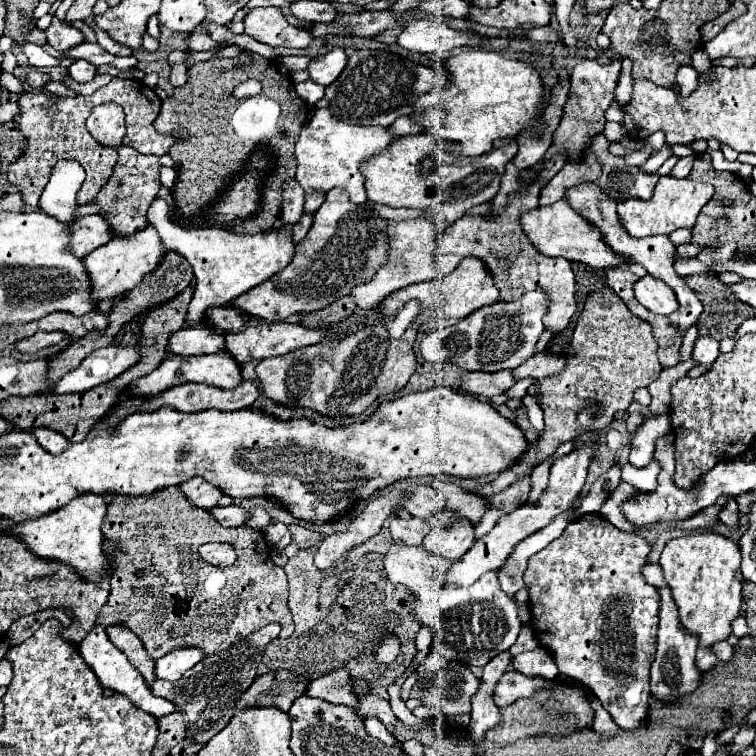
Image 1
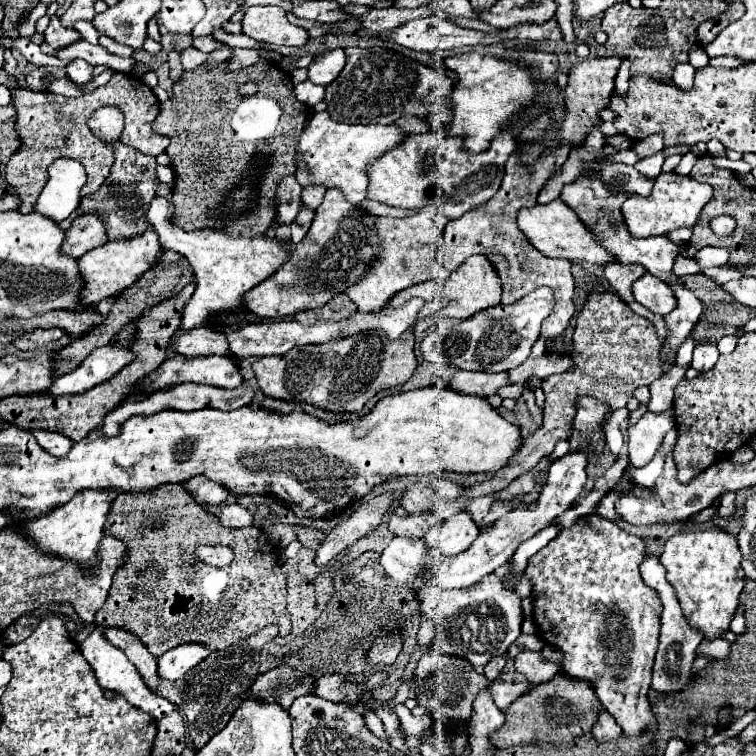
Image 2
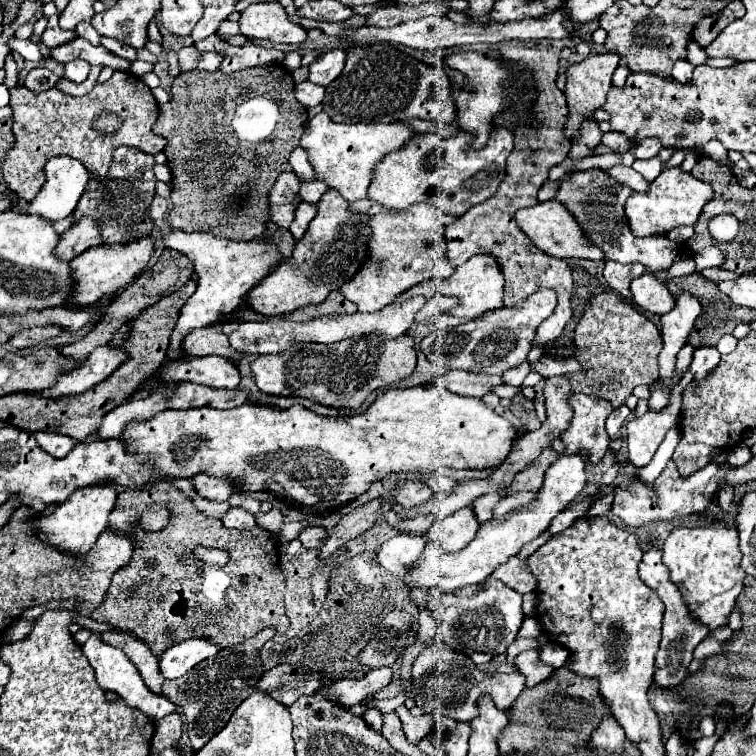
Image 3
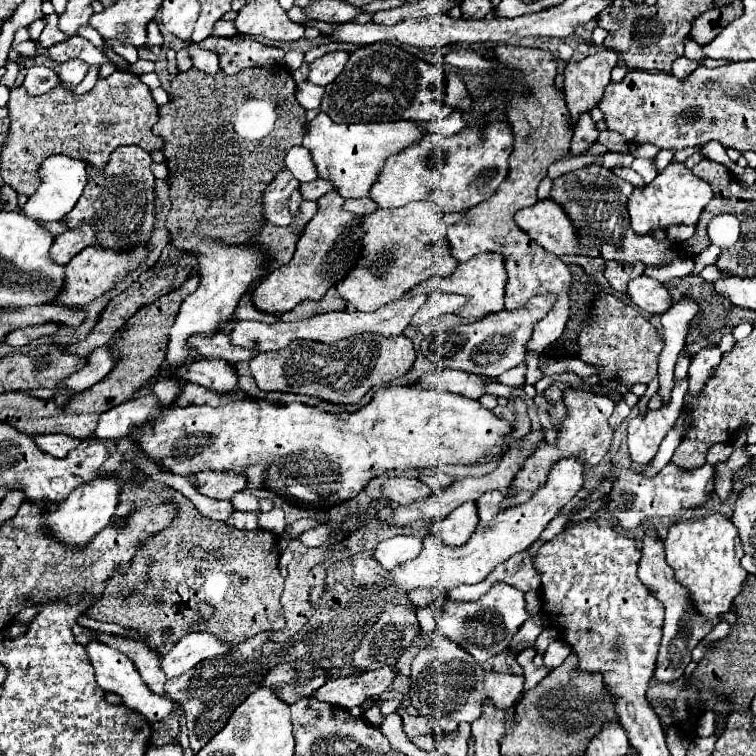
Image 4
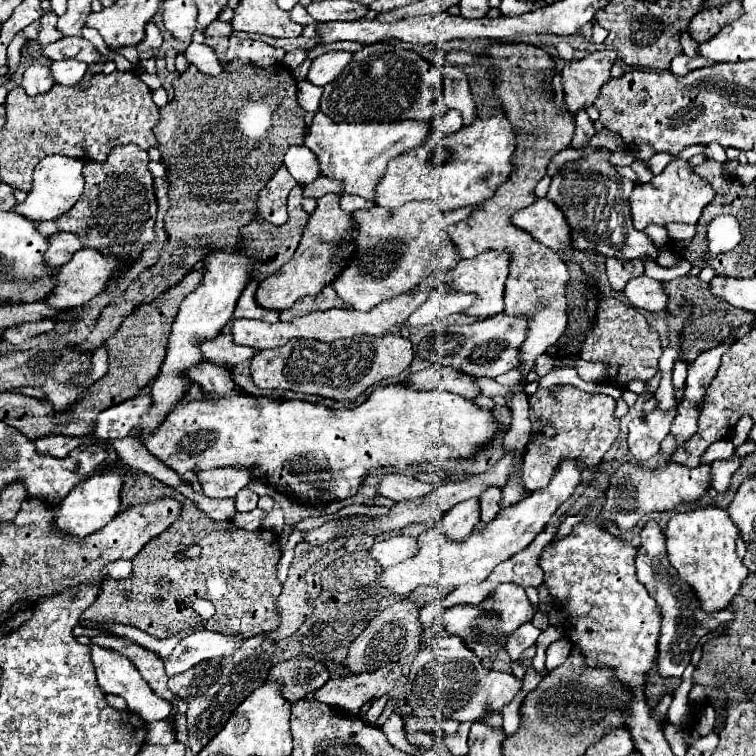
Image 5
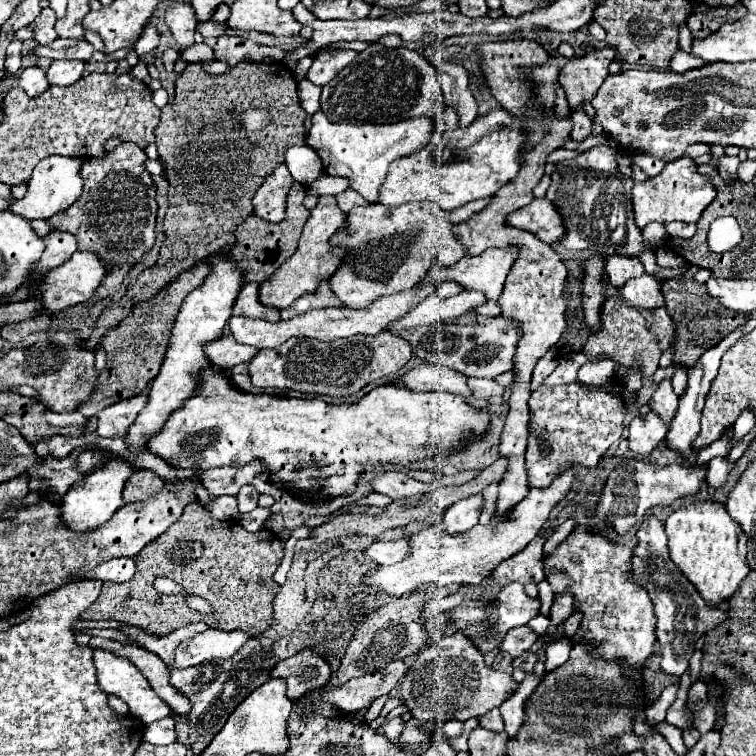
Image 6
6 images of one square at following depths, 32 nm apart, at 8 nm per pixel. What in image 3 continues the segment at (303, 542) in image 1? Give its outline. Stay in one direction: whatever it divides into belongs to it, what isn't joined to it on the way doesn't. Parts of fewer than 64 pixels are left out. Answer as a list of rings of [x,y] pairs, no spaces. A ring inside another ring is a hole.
[[[320,526],[304,528],[298,538],[300,538],[302,546],[306,546],[306,548],[322,548],[324,540],[328,538],[328,530],[326,528],[320,528]]]

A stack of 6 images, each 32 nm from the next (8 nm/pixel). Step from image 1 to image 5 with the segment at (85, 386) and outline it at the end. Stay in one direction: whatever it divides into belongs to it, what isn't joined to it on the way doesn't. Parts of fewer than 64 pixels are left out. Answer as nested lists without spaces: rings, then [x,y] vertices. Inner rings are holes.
[[[100,346],[100,348],[96,348],[96,350],[92,352],[92,374],[90,374],[92,382],[94,382],[100,374],[104,374],[104,370],[108,370],[108,354],[106,354],[106,348]]]

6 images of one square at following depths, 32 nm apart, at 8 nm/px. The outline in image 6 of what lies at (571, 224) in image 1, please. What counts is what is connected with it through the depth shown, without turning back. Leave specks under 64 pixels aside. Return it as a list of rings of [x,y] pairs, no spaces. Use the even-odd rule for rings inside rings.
[[[534,198],[530,204],[510,212],[506,220],[506,226],[528,230],[550,246],[564,236],[560,214],[546,198]]]

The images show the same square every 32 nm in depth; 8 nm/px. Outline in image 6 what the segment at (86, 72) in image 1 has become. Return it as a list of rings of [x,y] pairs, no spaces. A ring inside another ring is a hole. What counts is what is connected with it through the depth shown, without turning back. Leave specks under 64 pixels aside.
[[[54,60],[46,72],[48,82],[52,86],[74,84],[84,72],[84,64],[80,60]]]

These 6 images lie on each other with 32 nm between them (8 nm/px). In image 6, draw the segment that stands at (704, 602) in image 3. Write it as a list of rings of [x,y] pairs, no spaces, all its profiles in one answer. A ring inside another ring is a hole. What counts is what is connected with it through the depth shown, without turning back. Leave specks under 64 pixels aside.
[[[704,500],[680,506],[668,516],[664,528],[672,562],[678,564],[682,574],[698,588],[710,606],[716,606],[718,602],[730,598],[750,572],[746,560],[748,538],[740,524],[730,518],[722,502]]]

